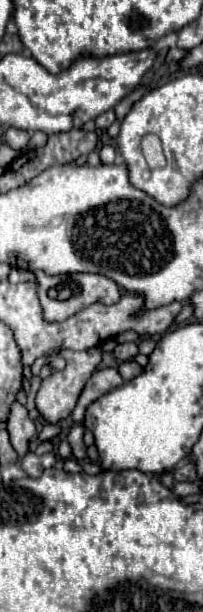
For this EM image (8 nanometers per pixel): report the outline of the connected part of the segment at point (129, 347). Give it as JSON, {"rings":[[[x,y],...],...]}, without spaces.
{"rings":[[[135,342],[118,344],[113,350],[114,356],[120,361],[131,360],[138,352],[138,345]]]}

